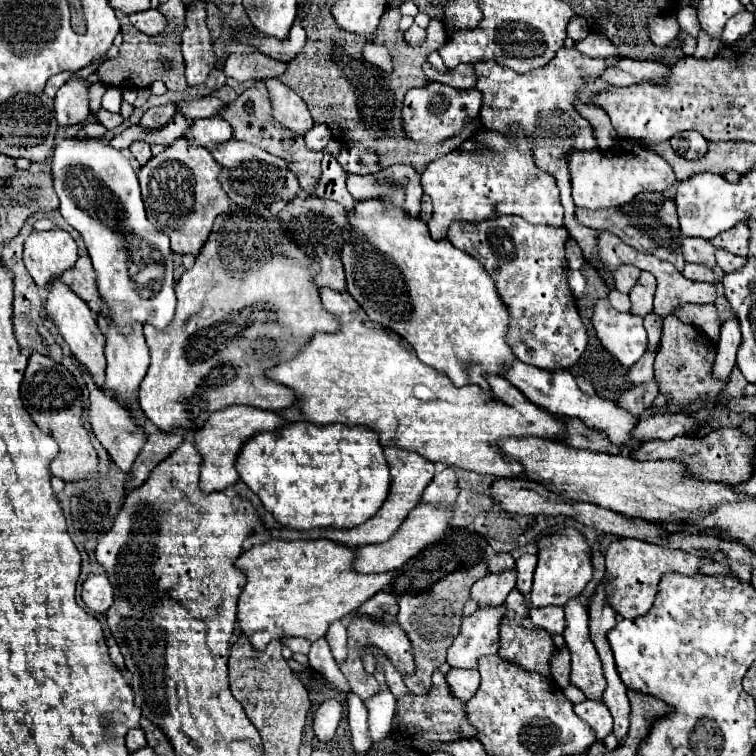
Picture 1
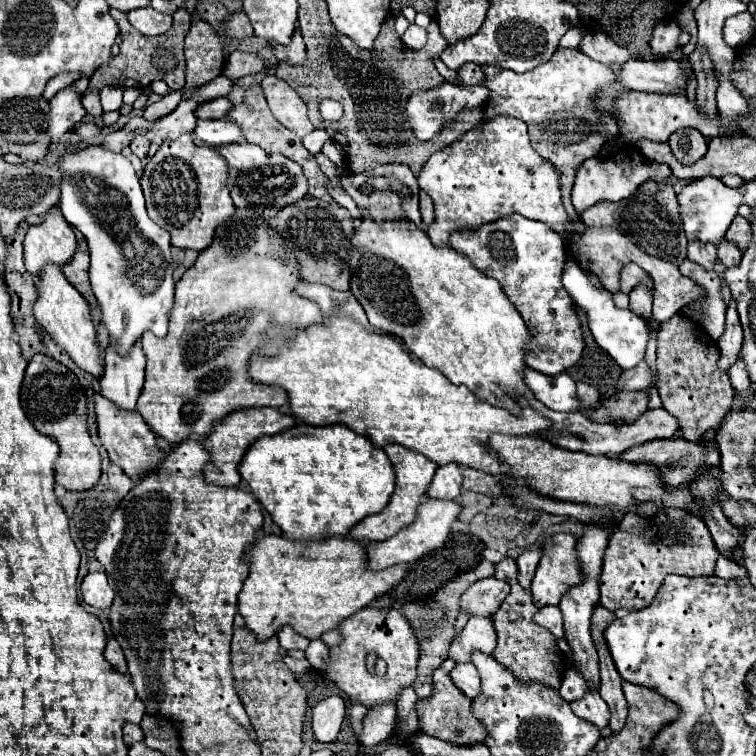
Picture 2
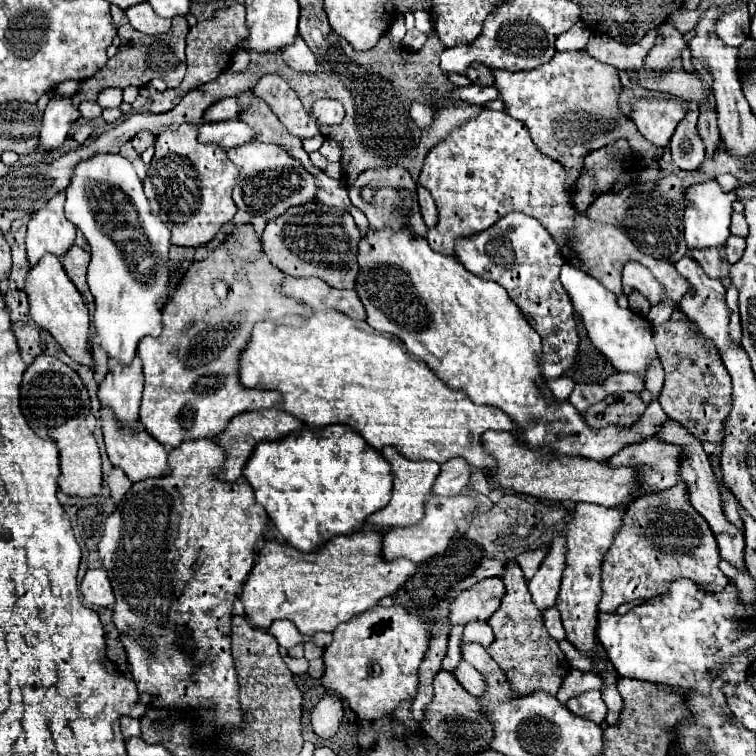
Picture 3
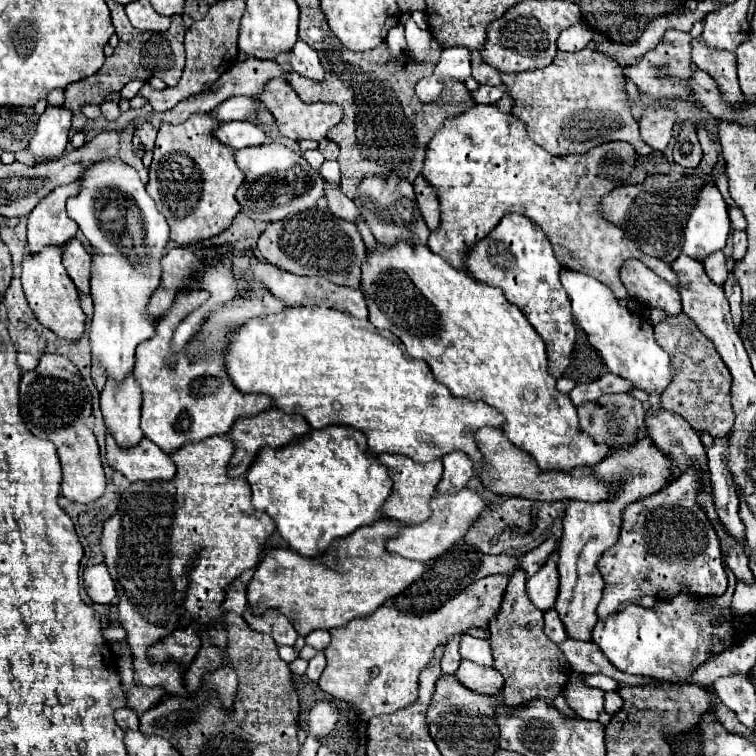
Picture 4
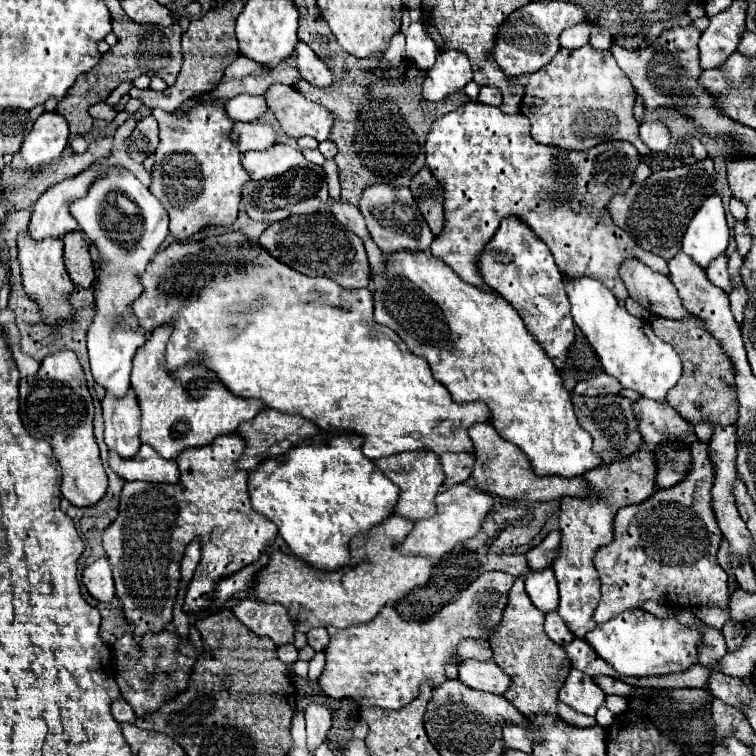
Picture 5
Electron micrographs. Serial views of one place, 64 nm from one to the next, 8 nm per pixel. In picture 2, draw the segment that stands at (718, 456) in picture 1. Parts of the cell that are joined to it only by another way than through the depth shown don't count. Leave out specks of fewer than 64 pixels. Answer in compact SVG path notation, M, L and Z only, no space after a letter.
M668 438L668 440L648 440L640 446L634 446L620 454L620 460L634 462L634 464L650 464L656 466L660 472L660 478L668 488L676 488L680 484L686 484L688 480L694 480L694 476L702 470L710 470L712 466L718 466L720 452L718 448L704 448L702 444L692 444L688 440L680 438Z

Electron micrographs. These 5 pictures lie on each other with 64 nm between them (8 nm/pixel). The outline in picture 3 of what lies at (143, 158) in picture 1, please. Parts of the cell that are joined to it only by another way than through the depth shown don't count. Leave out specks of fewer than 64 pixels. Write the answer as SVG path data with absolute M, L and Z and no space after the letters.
M142 130L142 132L138 132L138 134L132 138L132 146L134 146L134 150L136 150L138 154L142 154L148 146L154 144L154 140L156 140L156 136L154 136L152 132Z

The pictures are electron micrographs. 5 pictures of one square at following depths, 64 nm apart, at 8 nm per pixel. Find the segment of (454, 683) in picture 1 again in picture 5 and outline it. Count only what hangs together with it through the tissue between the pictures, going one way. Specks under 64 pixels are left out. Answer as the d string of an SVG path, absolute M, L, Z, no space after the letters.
M464 660L458 670L460 682L464 682L470 688L492 692L492 694L504 694L510 688L510 678L502 672L502 668L496 662L480 662L480 660Z

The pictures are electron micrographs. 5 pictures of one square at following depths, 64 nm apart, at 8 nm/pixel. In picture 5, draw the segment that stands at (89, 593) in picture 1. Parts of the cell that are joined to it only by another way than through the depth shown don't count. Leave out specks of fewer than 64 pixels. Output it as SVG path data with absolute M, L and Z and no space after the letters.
M106 556L98 558L94 564L84 568L82 582L98 602L110 602L114 598L112 564L110 564L110 560Z

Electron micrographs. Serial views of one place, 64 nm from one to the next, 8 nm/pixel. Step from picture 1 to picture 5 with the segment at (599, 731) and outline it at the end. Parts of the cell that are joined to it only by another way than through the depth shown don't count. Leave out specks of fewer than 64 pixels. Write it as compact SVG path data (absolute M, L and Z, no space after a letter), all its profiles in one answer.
M572 668L568 678L564 680L560 692L558 692L558 700L570 708L574 708L576 712L594 716L596 710L604 704L606 694L602 692L602 688L594 682L594 678L590 678L588 674L584 674L578 668Z

